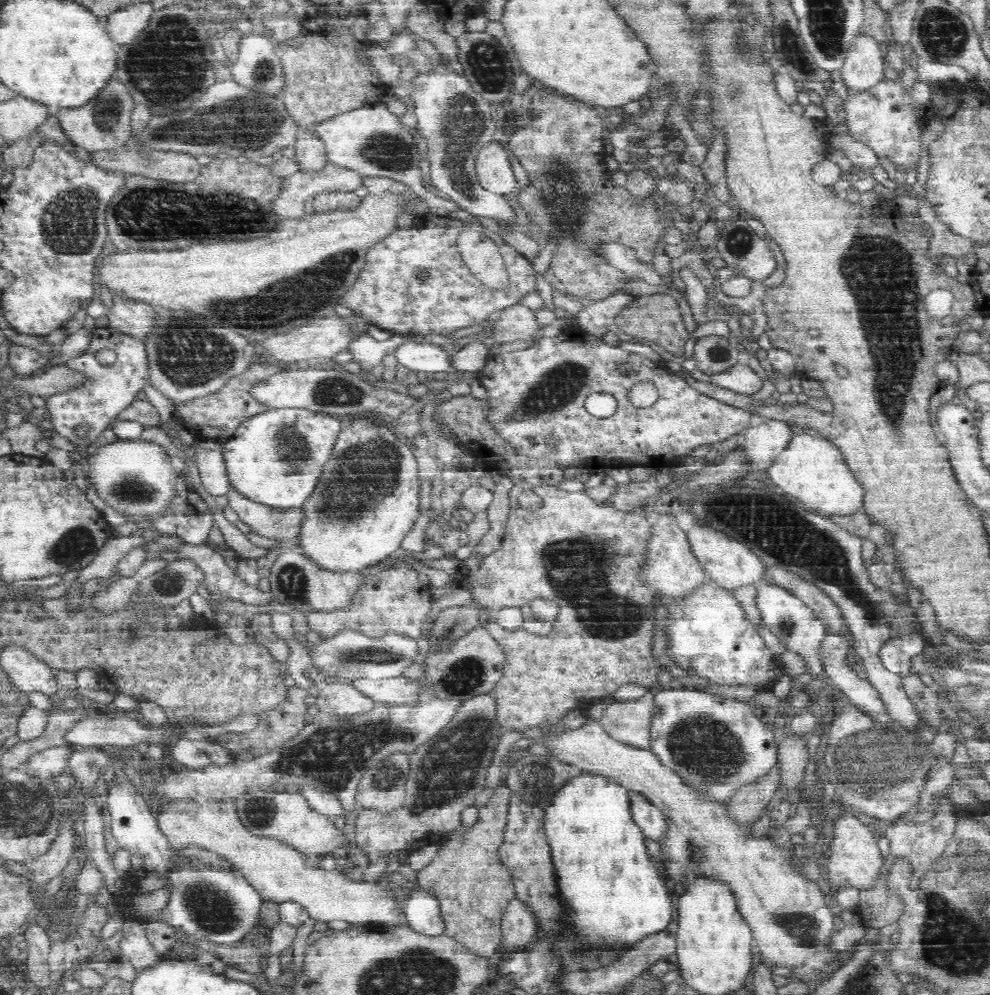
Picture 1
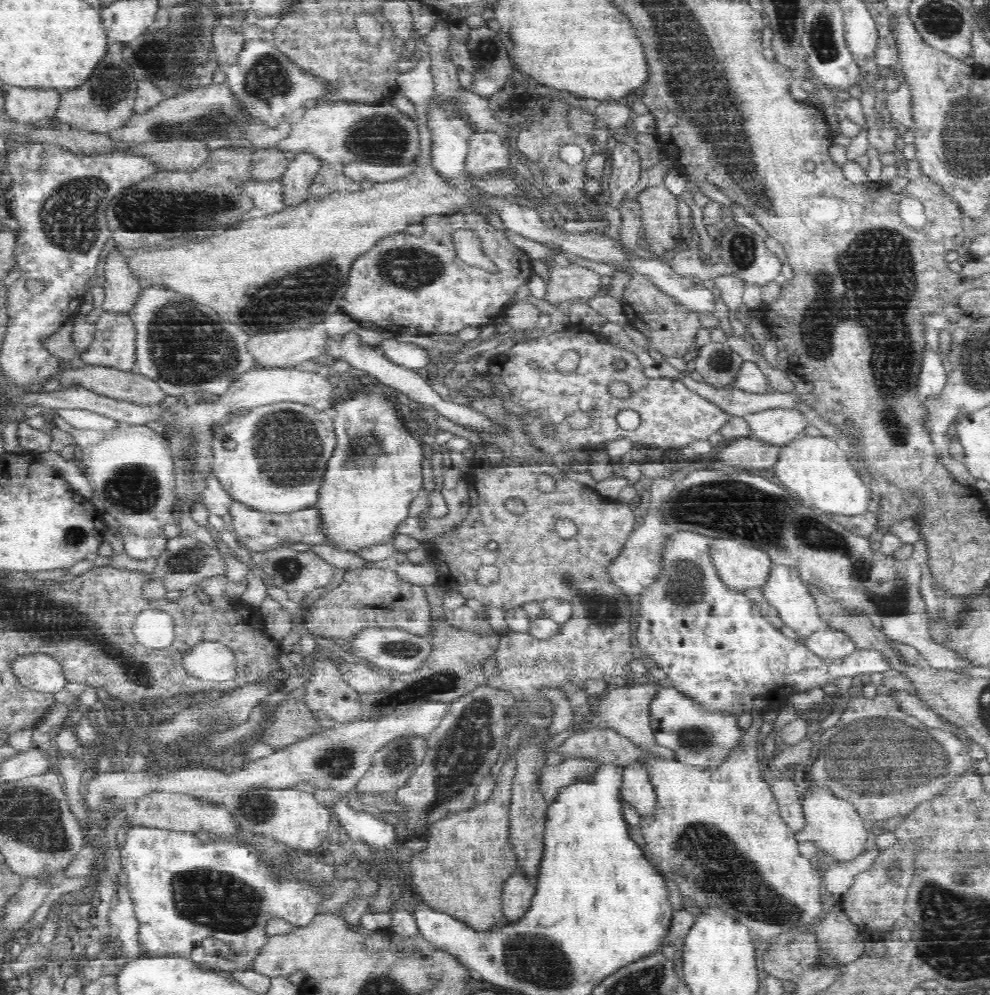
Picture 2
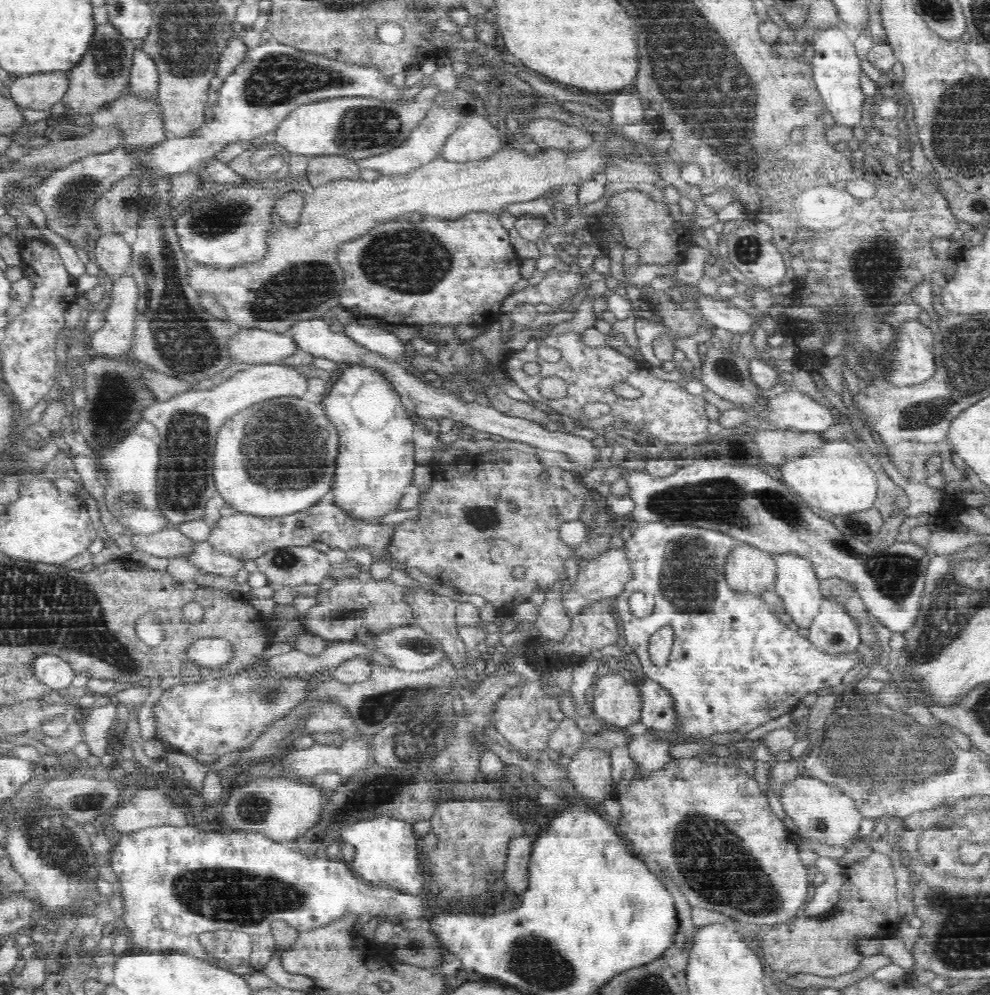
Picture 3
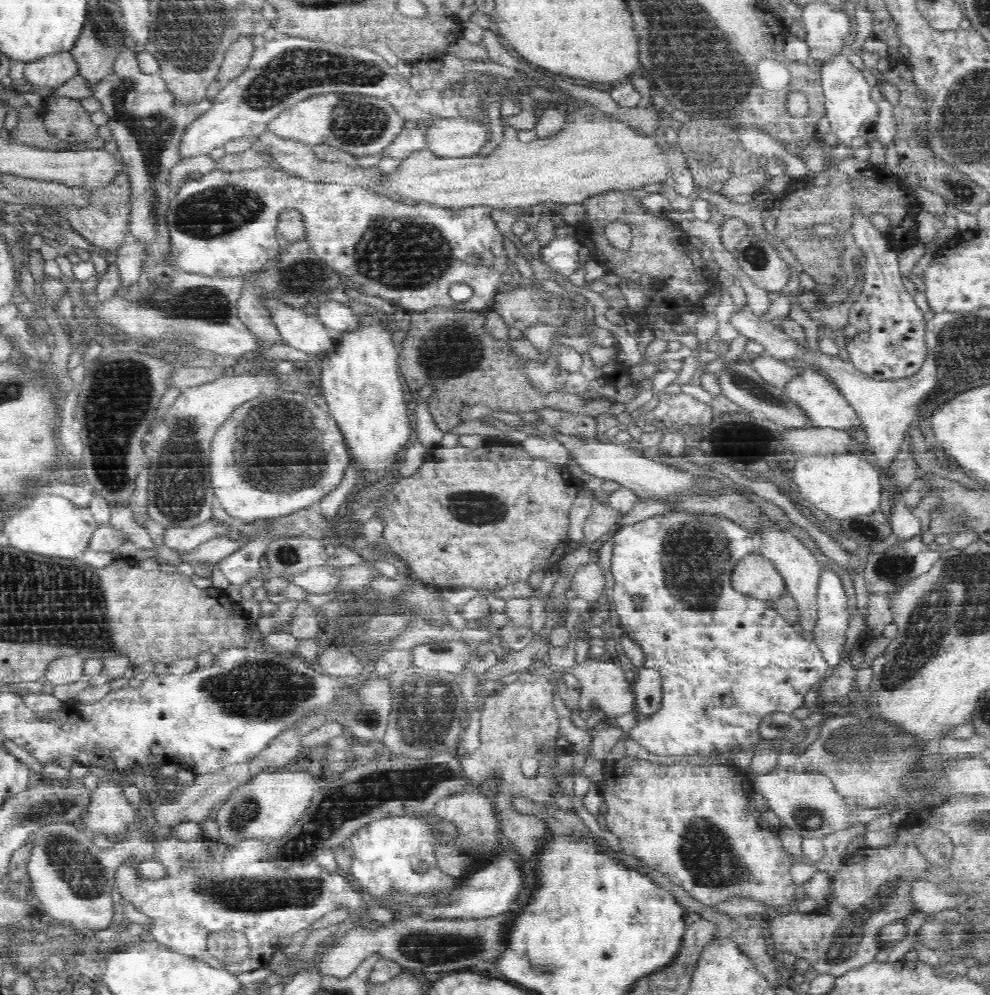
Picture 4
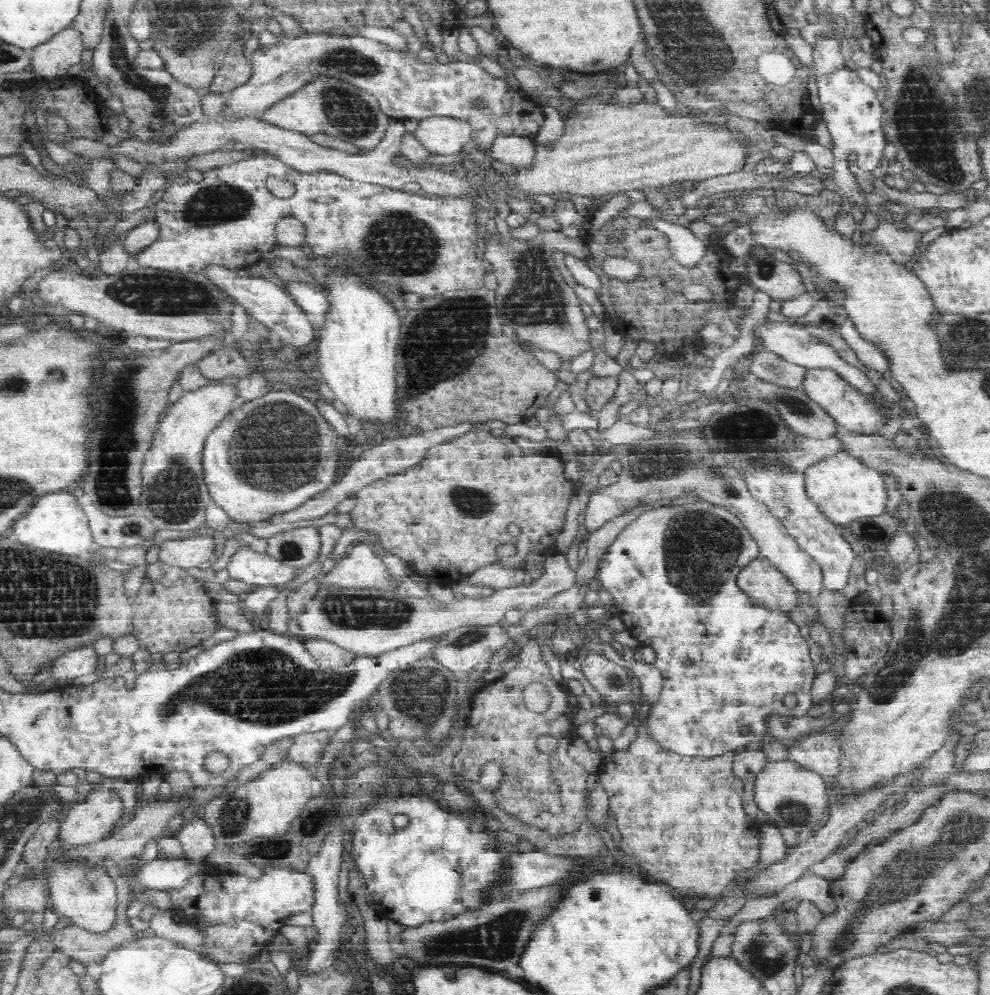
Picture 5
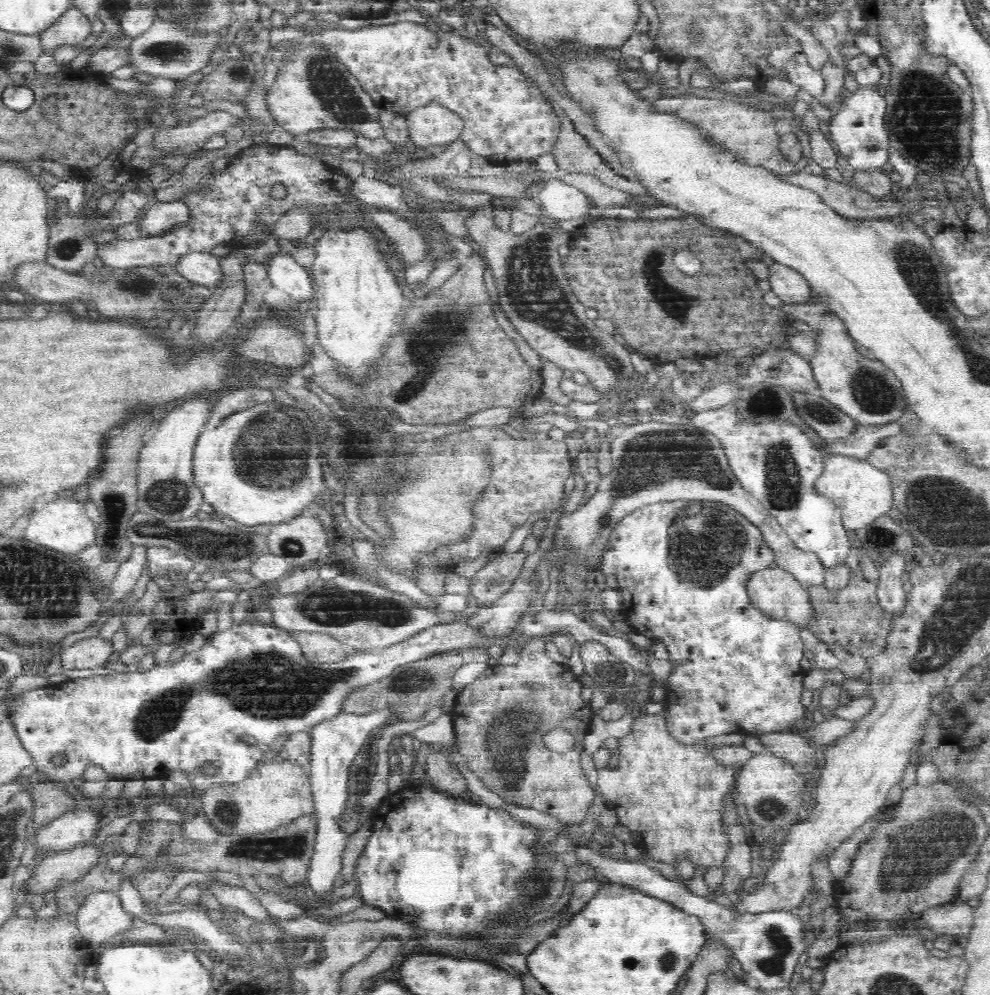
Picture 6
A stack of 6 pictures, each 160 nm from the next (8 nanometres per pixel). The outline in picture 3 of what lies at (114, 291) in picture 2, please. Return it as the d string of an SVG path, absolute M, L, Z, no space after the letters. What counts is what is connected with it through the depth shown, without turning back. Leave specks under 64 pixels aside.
M113 230L95 233L94 251L100 270L106 271L112 280L129 271L131 247L124 240L124 232Z

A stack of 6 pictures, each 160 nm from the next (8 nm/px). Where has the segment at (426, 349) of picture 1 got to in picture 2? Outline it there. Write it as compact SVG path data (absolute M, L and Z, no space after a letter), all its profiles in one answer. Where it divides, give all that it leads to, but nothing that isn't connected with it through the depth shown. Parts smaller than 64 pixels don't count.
M396 338L382 341L376 348L382 351L382 355L390 359L394 364L418 370L428 366L432 360L427 350L416 346L416 344L398 343Z

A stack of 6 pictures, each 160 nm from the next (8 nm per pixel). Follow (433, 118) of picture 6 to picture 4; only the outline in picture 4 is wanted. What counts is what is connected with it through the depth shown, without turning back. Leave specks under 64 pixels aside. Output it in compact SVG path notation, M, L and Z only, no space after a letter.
M449 118L429 121L428 128L422 131L424 146L436 156L442 157L470 157L479 154L479 149L489 138L486 122L480 119Z

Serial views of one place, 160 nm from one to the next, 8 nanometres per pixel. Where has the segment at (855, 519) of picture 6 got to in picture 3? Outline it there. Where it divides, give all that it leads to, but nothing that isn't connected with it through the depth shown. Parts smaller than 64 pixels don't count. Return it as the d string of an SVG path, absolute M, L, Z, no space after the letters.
M828 441L823 449L788 461L780 469L782 480L791 486L793 493L800 494L806 504L818 506L834 516L870 510L878 498L876 473L848 441Z

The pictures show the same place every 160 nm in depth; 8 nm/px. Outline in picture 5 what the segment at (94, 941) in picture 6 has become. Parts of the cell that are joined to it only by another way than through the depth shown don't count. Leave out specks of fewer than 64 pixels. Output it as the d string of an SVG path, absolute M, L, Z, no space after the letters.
M102 864L96 867L62 867L51 874L50 886L52 886L51 907L58 914L65 914L73 918L73 924L94 934L104 934L112 930L116 924L117 894L115 881L106 874Z

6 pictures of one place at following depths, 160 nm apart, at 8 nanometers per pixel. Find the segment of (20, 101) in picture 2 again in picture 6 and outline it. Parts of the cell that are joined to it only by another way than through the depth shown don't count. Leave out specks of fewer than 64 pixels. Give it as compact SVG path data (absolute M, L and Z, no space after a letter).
M70 2L68 8L62 12L58 20L39 35L42 44L45 48L48 48L46 52L51 52L50 48L56 48L60 44L80 43L91 32L92 20L83 10Z

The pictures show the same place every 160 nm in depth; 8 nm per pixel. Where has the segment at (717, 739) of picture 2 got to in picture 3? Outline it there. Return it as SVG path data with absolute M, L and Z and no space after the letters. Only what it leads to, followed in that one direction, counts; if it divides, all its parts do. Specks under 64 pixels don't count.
M638 675L637 684L641 702L641 722L656 731L670 730L674 722L674 710L668 691L659 682L645 675Z

